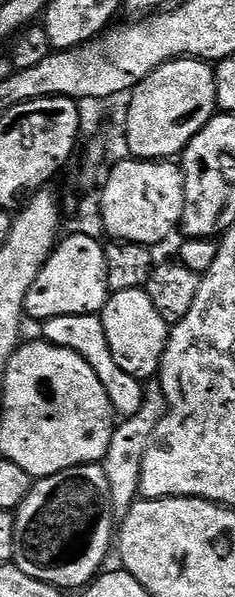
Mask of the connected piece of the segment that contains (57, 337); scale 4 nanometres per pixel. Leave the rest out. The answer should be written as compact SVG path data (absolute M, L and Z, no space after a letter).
M90 313L58 315L54 319L43 322L42 329L44 329L43 340L82 355L82 359L86 359L86 363L94 367L94 375L98 375L102 387L106 387L106 395L112 404L112 412L117 418L123 419L138 411L138 407L144 402L145 386L137 377L126 375L126 371L118 367L118 362L110 351L110 343L106 343L106 327L102 327L99 316Z

